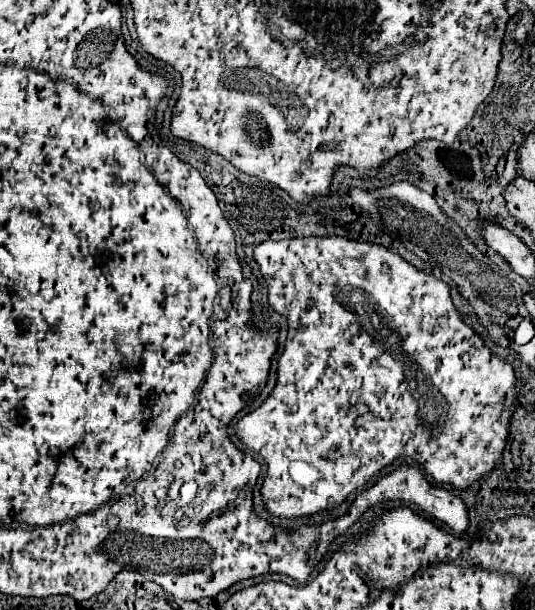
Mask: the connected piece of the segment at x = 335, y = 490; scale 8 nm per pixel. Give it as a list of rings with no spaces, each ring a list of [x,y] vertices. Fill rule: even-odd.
[[[306,236],[306,238],[288,238],[288,240],[282,240],[282,242],[262,242],[262,244],[258,244],[258,246],[254,248],[254,258],[256,258],[256,262],[258,262],[258,266],[260,266],[262,278],[264,278],[266,284],[268,284],[268,302],[270,302],[270,308],[272,308],[276,314],[288,318],[288,348],[284,348],[284,354],[280,356],[280,364],[278,364],[278,382],[276,382],[272,394],[262,402],[260,408],[256,408],[254,412],[246,414],[246,416],[234,426],[234,430],[236,430],[236,436],[238,436],[248,448],[252,448],[254,452],[258,452],[258,454],[262,456],[262,460],[266,462],[266,468],[268,468],[268,470],[266,470],[266,476],[264,476],[264,484],[262,484],[260,494],[262,494],[262,500],[264,500],[264,508],[266,508],[272,516],[294,520],[294,518],[302,518],[302,516],[308,516],[308,514],[322,512],[322,510],[330,504],[330,500],[334,500],[334,502],[344,502],[356,488],[366,486],[370,478],[374,478],[380,470],[384,470],[386,466],[390,466],[396,458],[410,458],[410,460],[414,460],[416,464],[420,464],[420,466],[426,470],[426,474],[428,474],[434,482],[438,482],[438,484],[452,484],[452,486],[458,488],[458,490],[468,490],[474,482],[482,480],[482,478],[484,478],[486,474],[490,474],[498,464],[502,464],[502,452],[504,452],[506,440],[508,440],[510,418],[512,418],[512,414],[514,414],[514,410],[516,410],[516,404],[518,404],[518,402],[516,402],[516,390],[514,390],[514,384],[516,384],[516,380],[514,380],[514,370],[512,370],[510,364],[506,364],[506,362],[502,362],[498,356],[494,356],[494,354],[484,346],[482,338],[480,338],[472,328],[468,328],[468,326],[464,324],[464,320],[460,318],[460,314],[456,312],[456,308],[454,308],[454,304],[452,304],[450,288],[448,288],[446,282],[442,282],[440,278],[434,278],[434,276],[430,276],[430,274],[424,274],[424,272],[416,270],[416,268],[414,268],[412,264],[408,264],[402,256],[390,252],[388,248],[384,248],[384,246],[380,246],[380,244],[350,240],[350,238],[344,238],[344,236]],[[410,362],[414,362],[420,370],[410,370]]]

